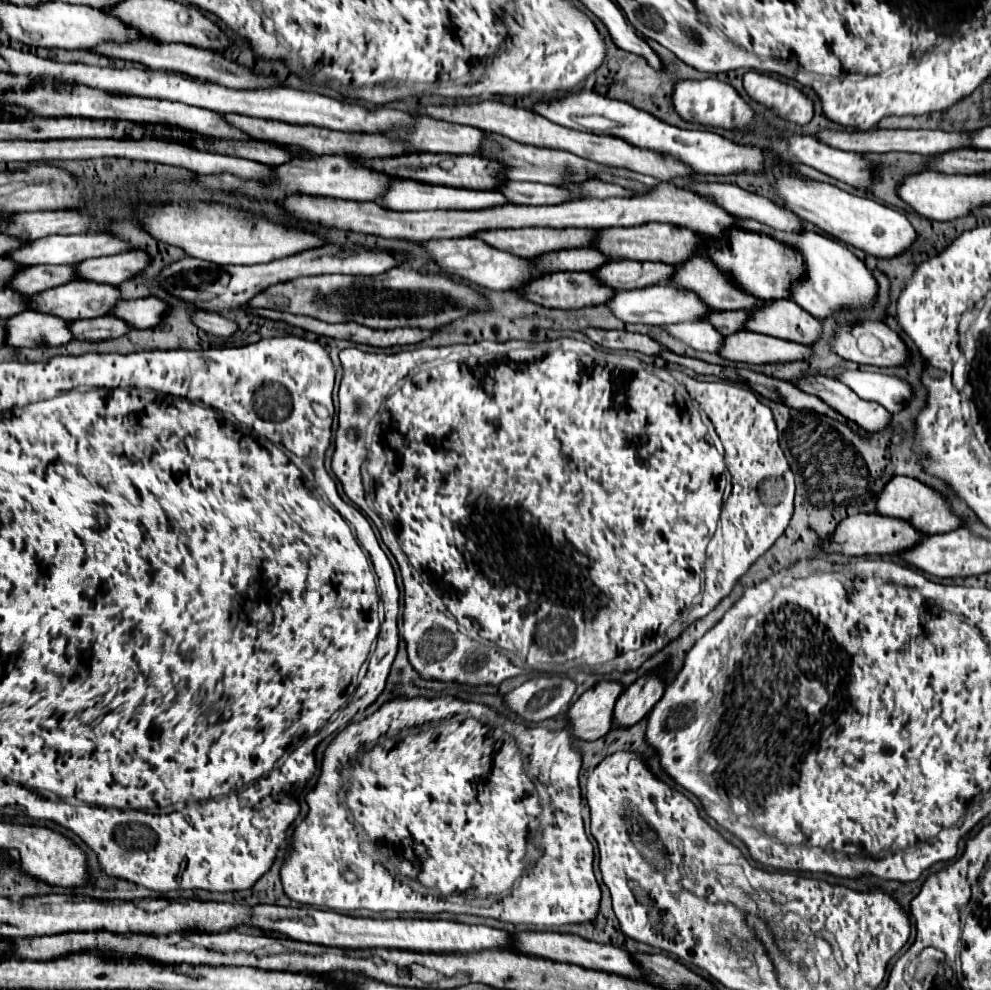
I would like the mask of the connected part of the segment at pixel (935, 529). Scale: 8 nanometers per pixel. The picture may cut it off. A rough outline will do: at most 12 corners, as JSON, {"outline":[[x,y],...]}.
{"outline":[[894,476],[876,514],[906,520],[922,534],[956,530],[960,520],[938,492]]}

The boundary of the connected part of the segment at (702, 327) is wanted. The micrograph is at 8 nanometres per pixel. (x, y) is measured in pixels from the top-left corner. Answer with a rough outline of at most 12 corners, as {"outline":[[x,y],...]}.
{"outline":[[678,322],[662,328],[700,352],[716,352],[720,334],[708,322]]}

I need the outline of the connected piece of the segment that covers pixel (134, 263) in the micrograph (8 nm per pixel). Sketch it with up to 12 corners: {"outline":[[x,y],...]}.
{"outline":[[148,252],[88,258],[80,278],[120,286],[142,272]]}

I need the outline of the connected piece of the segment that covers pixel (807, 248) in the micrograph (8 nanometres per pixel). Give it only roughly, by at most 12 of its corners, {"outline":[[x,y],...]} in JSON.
{"outline":[[736,218],[804,258],[790,298],[816,318],[876,300],[872,272],[842,242]]}

